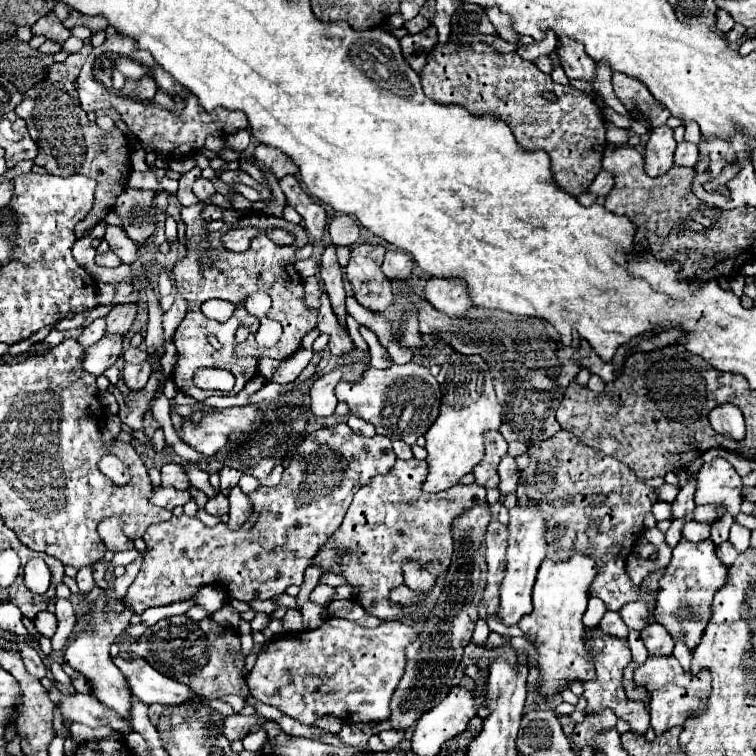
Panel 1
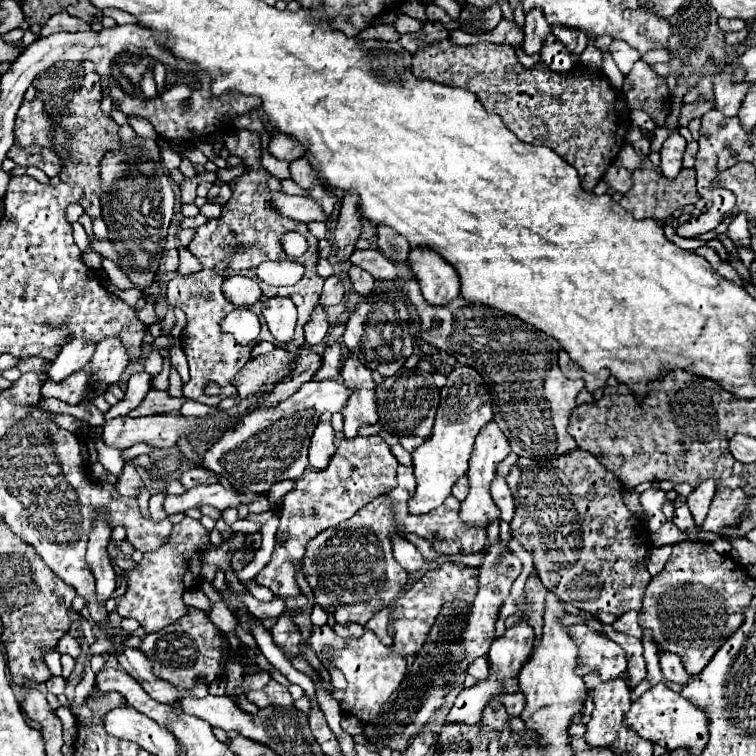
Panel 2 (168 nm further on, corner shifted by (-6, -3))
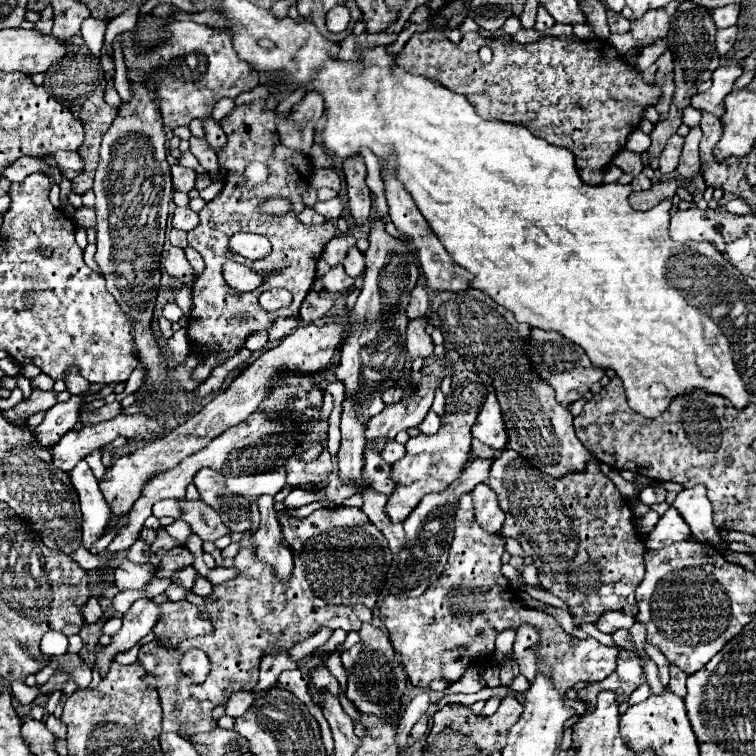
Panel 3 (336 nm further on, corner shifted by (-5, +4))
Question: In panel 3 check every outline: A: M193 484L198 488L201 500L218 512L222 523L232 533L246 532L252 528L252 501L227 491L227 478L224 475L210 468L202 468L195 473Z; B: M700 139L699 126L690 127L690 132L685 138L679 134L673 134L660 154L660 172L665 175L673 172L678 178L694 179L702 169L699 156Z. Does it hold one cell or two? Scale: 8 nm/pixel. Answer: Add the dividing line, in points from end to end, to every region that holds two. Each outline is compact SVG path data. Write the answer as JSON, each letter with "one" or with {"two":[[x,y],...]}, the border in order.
{"A":"one","B":{"two":[[684,138],[680,155],[675,172]]}}

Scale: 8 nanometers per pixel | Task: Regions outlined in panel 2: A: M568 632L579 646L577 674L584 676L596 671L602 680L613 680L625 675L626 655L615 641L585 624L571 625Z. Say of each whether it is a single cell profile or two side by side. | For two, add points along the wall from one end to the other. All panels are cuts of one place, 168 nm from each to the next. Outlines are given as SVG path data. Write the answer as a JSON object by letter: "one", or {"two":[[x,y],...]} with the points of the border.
{"A":"one"}

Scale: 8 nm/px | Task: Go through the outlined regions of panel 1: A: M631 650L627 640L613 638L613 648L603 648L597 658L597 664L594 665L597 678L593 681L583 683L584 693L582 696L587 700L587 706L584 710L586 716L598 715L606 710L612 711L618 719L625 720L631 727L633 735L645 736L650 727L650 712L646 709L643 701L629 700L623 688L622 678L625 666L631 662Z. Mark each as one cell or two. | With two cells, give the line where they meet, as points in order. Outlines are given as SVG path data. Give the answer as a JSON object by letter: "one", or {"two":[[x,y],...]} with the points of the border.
{"A":"one"}

